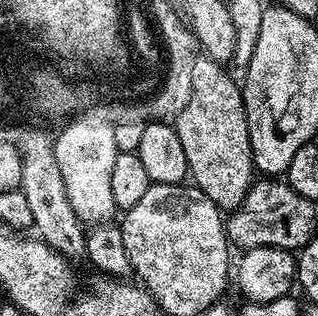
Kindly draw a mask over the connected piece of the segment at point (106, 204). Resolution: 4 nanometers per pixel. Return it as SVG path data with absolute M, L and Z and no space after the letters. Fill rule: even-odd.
M105 107L86 108L69 122L61 134L56 134L53 143L55 163L59 163L63 187L67 187L67 199L71 199L71 207L75 207L75 215L82 223L112 222L113 213L118 212L115 198L111 196L111 167L115 164L117 148L110 110L108 113Z

